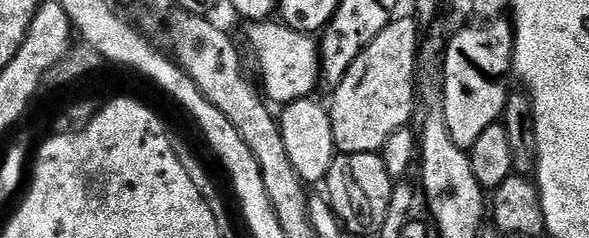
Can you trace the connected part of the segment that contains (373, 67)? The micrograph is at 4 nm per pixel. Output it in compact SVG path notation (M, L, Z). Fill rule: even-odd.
M393 17L392 23L350 64L350 72L342 76L342 84L331 91L332 102L327 103L330 116L330 128L334 128L334 144L342 154L380 154L386 140L394 132L405 129L412 118L412 113L418 110L418 57L420 34L416 31L418 22L415 17Z

